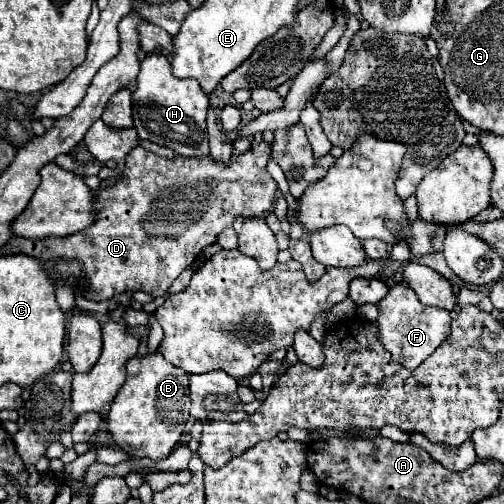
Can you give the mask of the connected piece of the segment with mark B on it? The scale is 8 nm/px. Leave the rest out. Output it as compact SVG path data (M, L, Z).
M159 353L133 357L127 363L127 377L121 385L109 415L107 431L115 445L133 459L165 459L181 441L183 425L189 419L189 375L171 365Z

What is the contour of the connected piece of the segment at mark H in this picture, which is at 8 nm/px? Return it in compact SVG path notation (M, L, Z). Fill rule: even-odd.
M149 53L141 63L141 73L137 81L139 85L133 93L133 121L139 139L169 147L183 157L207 157L209 141L205 131L205 115L209 107L209 97L203 93L197 81L173 77L169 59L155 53Z

